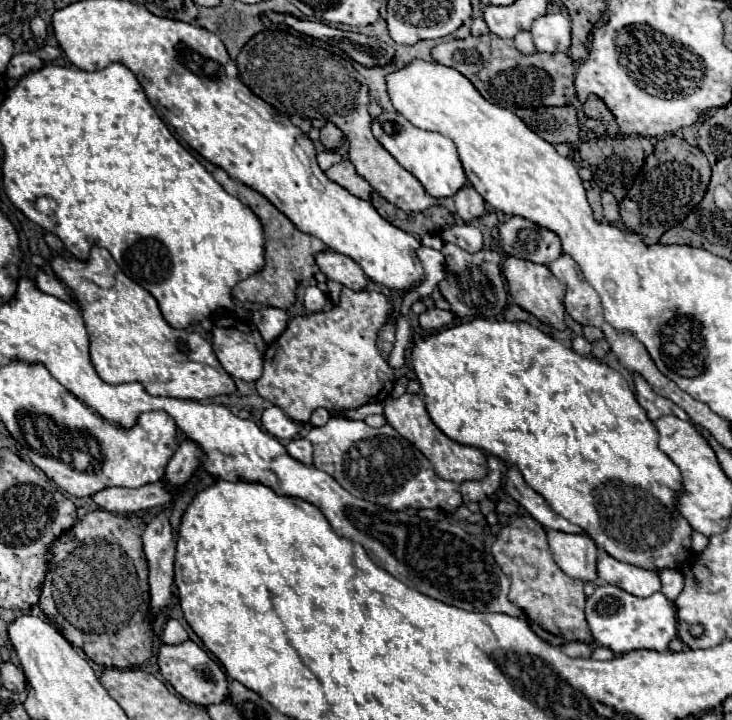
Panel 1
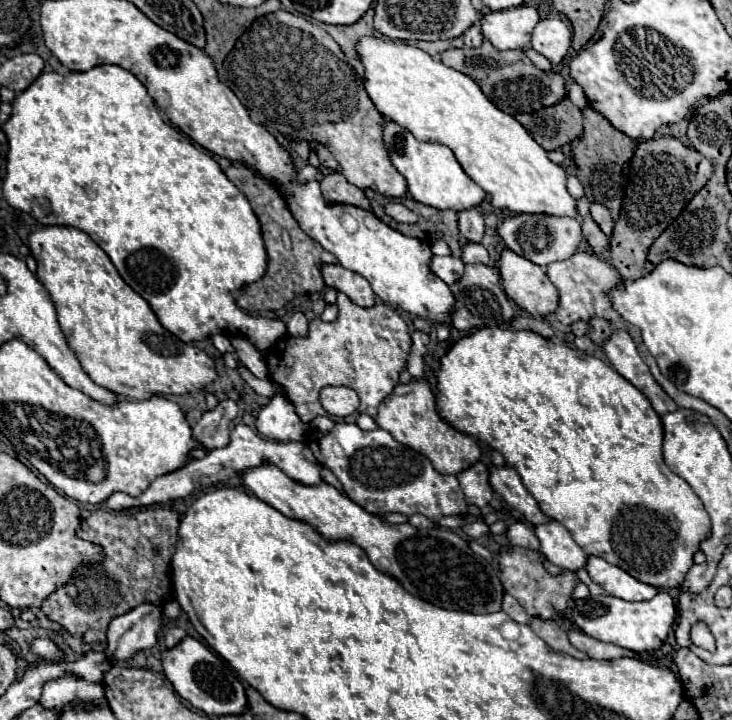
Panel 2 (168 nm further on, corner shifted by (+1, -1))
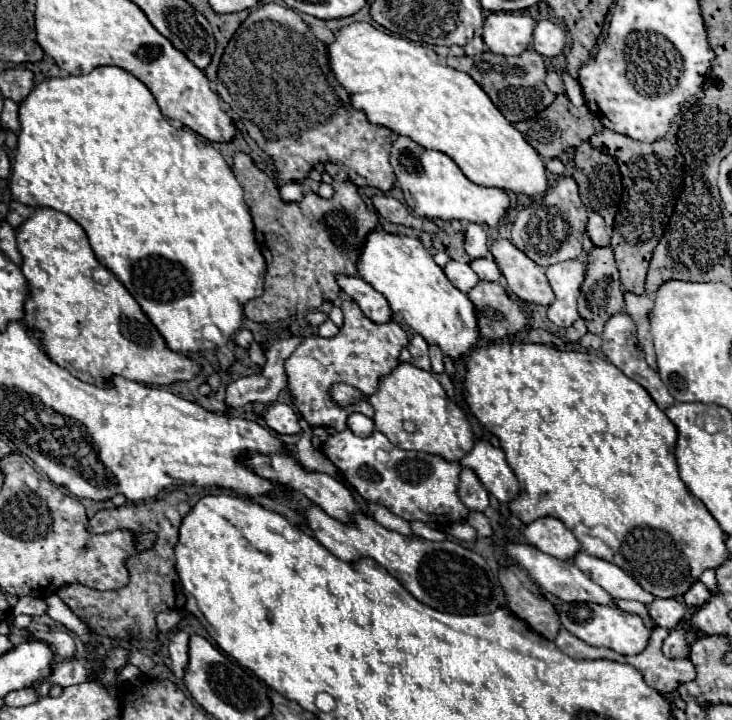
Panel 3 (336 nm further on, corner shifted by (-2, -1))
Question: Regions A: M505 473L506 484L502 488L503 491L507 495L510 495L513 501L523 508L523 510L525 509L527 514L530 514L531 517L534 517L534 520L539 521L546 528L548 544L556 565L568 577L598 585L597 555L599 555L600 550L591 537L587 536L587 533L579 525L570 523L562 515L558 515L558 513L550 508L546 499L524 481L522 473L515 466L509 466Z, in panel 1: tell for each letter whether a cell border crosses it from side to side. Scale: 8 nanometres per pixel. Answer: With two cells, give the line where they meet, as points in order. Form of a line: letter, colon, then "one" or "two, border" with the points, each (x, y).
A: two, border (547, 530), (561, 530), (586, 535)

